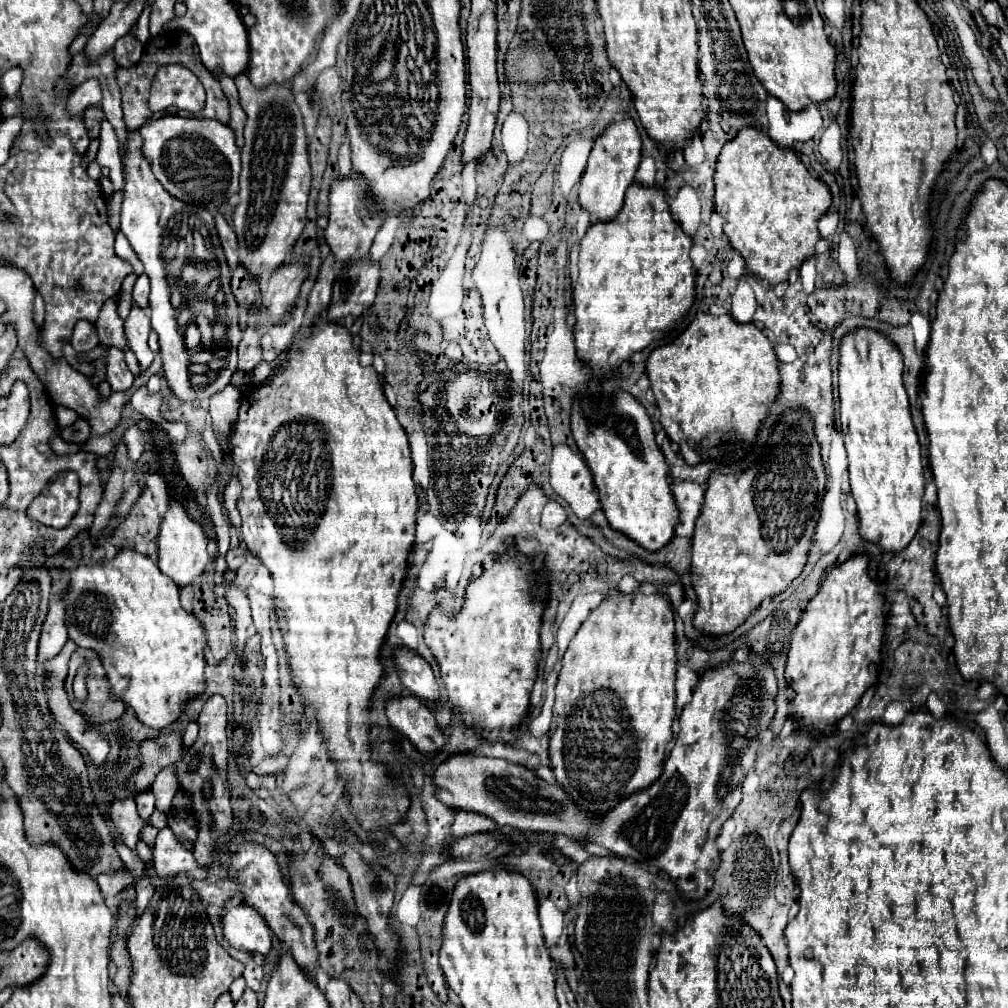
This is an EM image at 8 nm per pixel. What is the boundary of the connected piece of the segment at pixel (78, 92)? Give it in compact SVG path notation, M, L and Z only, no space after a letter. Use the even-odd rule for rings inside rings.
M87 79L85 83L81 83L69 97L69 103L67 103L67 109L73 113L73 115L83 115L85 109L101 103L101 89L99 89L99 81L95 79Z

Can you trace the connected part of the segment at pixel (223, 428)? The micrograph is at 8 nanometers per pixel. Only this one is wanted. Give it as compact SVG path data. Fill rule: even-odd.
M231 383L209 399L209 415L211 415L213 433L215 433L217 441L231 433L231 429L237 421L239 399L241 399L241 391Z

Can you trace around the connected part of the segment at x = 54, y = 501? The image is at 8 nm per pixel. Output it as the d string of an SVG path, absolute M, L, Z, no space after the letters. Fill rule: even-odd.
M63 471L47 485L47 489L39 497L35 497L35 501L27 509L27 515L41 525L63 529L71 523L77 511L79 511L77 473Z

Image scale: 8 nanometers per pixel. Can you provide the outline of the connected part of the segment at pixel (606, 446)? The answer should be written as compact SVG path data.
M619 391L611 413L613 417L617 417L617 423L619 419L623 423L617 435L605 425L589 425L581 415L579 405L575 403L571 415L571 431L575 443L595 479L603 513L607 515L609 525L643 549L653 553L661 551L673 539L675 527L679 523L679 507L675 505L673 493L669 489L665 457L655 443L651 419L637 399L633 399L625 391Z

